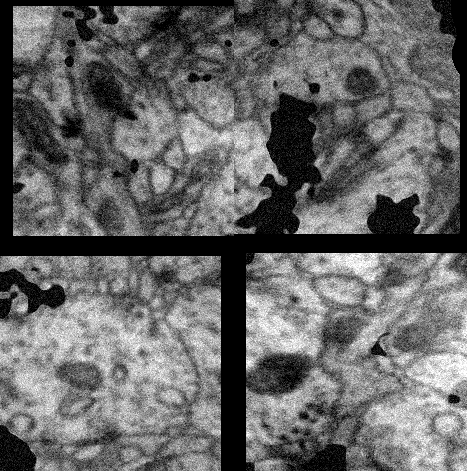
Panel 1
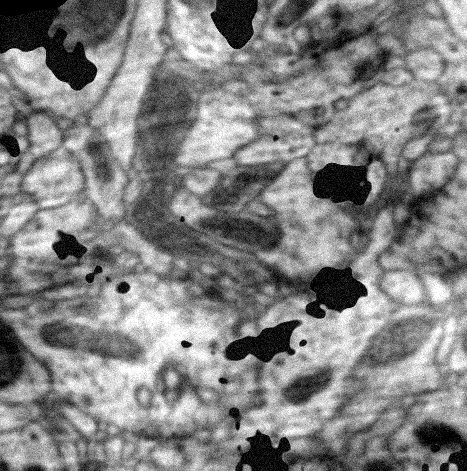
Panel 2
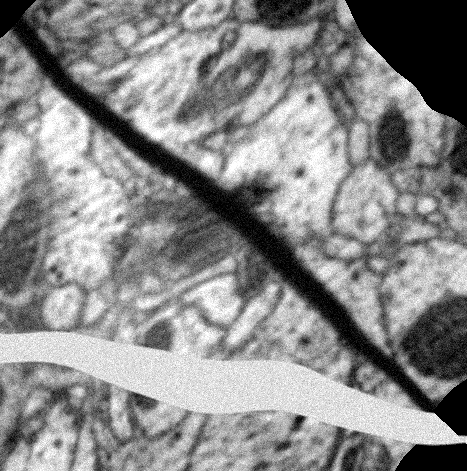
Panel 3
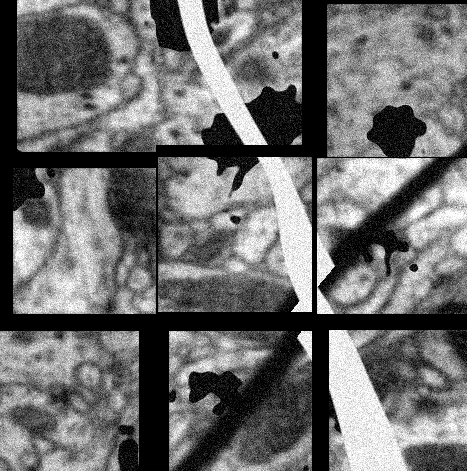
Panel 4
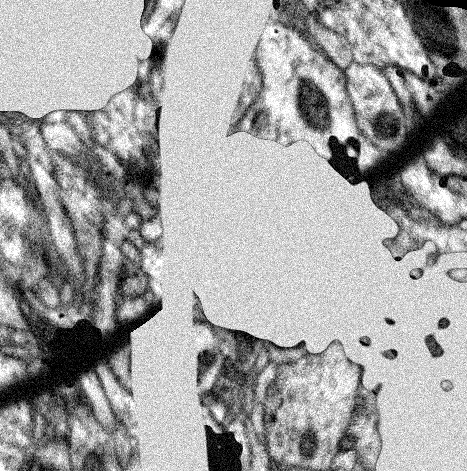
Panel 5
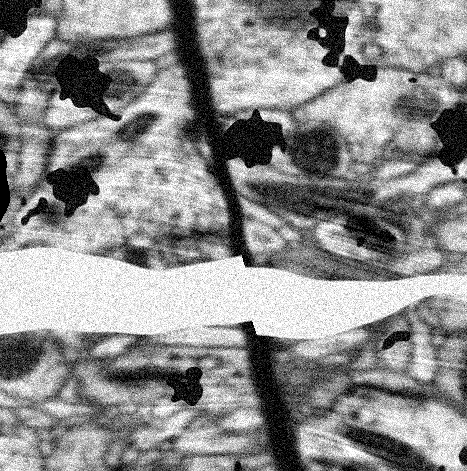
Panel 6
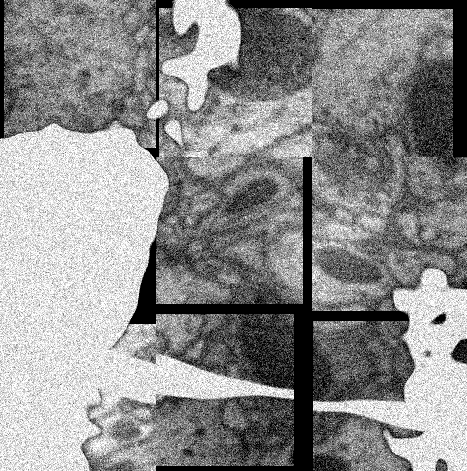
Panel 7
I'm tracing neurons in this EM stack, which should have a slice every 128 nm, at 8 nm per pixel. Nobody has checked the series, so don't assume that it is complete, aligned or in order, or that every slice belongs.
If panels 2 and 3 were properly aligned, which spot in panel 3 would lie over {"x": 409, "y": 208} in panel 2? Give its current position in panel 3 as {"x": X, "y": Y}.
{"x": 87, "y": 426}

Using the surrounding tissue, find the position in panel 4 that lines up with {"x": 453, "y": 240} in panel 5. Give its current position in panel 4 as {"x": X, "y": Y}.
{"x": 156, "y": 93}

